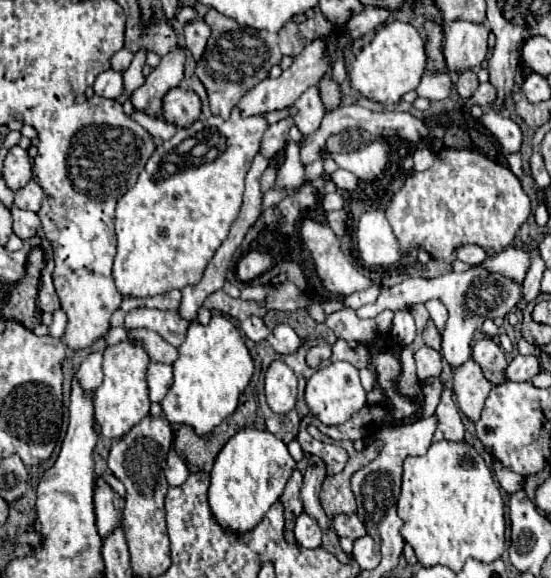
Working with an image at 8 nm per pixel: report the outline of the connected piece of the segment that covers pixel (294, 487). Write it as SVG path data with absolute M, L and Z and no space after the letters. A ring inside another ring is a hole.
M294 471L286 483L286 489L280 497L282 505L284 505L284 521L286 521L286 529L284 529L284 537L288 543L296 543L294 539L294 523L298 519L298 515L304 511L302 509L302 501L300 501L300 485L302 485L302 473Z

